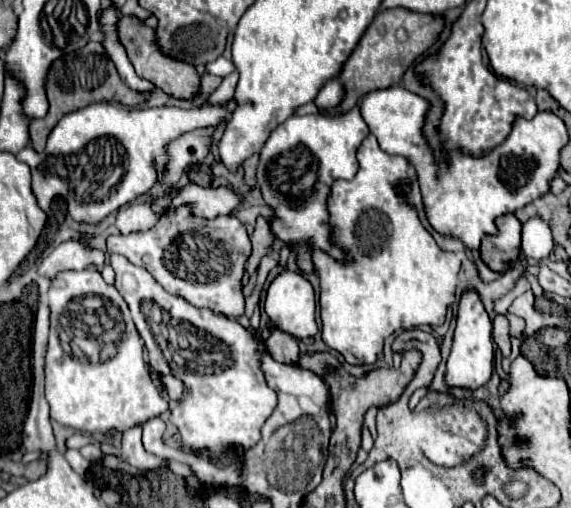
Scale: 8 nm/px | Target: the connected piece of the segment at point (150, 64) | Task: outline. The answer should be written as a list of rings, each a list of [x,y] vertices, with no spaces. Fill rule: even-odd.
[[[121,17],[119,19],[119,39],[121,43],[125,45],[127,49],[127,55],[137,71],[139,77],[151,81],[157,89],[161,89],[163,93],[167,93],[169,97],[173,99],[187,99],[187,101],[193,101],[195,97],[199,97],[199,83],[201,83],[201,77],[199,73],[195,71],[193,65],[187,65],[183,61],[175,61],[171,57],[165,57],[157,47],[155,47],[155,35],[153,35],[153,29],[151,27],[143,27],[139,23],[139,19],[135,17]]]

